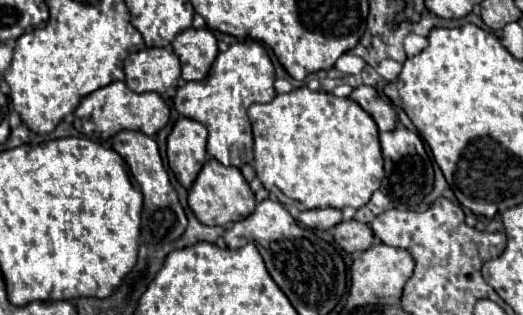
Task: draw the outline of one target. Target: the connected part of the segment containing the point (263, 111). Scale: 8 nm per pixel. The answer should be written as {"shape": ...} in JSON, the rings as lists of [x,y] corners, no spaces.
{"shape":[[[299,87],[291,93],[277,95],[269,103],[255,103],[249,107],[252,133],[255,137],[255,171],[263,187],[284,206],[295,206],[299,211],[319,207],[363,207],[369,203],[373,191],[383,179],[383,157],[379,145],[379,131],[373,117],[355,101],[341,99],[325,91],[311,91]]]}

